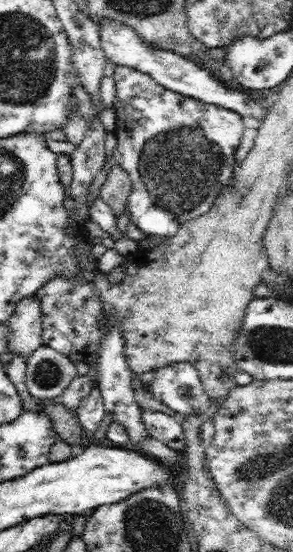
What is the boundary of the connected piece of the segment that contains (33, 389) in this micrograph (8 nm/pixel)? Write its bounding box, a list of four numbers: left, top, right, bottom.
[26,344,78,400]

